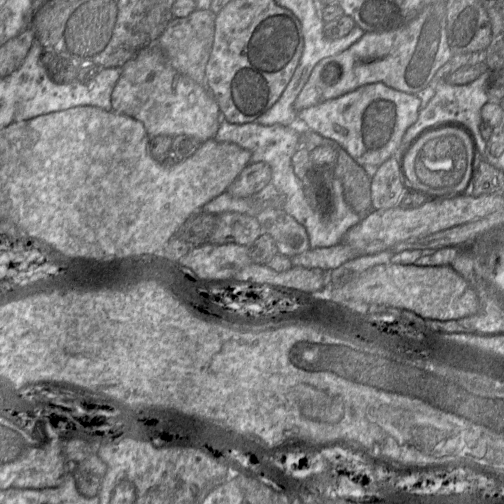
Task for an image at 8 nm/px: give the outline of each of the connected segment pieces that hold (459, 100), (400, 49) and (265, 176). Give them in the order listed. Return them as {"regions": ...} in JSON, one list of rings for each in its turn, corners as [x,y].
{"regions":[[[[487,70],[477,79],[464,85],[452,85],[448,83],[446,79],[440,80],[435,87],[435,95],[425,107],[420,109],[416,122],[411,125],[403,135],[401,150],[410,140],[411,142],[416,140],[430,128],[445,123],[456,122],[469,127],[473,131],[478,144],[478,151],[481,153],[483,159],[485,159],[487,141],[485,141],[481,135],[480,124],[483,122],[481,118],[481,109],[484,104],[490,102],[486,93],[486,83],[489,76],[490,71]]],[[[446,1],[436,2],[430,5],[425,6],[420,13],[411,20],[408,24],[405,26],[398,28],[396,30],[391,31],[385,31],[385,32],[365,32],[364,35],[356,41],[354,44],[352,44],[348,49],[344,50],[343,52],[326,57],[319,61],[314,69],[312,70],[312,73],[304,85],[303,89],[297,96],[295,102],[294,102],[294,109],[298,113],[299,111],[315,106],[317,104],[320,104],[322,102],[325,102],[330,99],[338,98],[348,92],[351,92],[363,85],[372,84],[372,83],[383,83],[388,87],[391,87],[395,90],[402,91],[409,94],[417,94],[421,90],[425,89],[433,79],[436,72],[445,64],[447,63],[452,57],[453,52],[450,49],[449,43],[448,43],[448,34],[447,34],[447,15],[446,15]]],[[[265,162],[248,164],[226,192],[235,198],[251,197],[271,182],[271,168]]]]}

